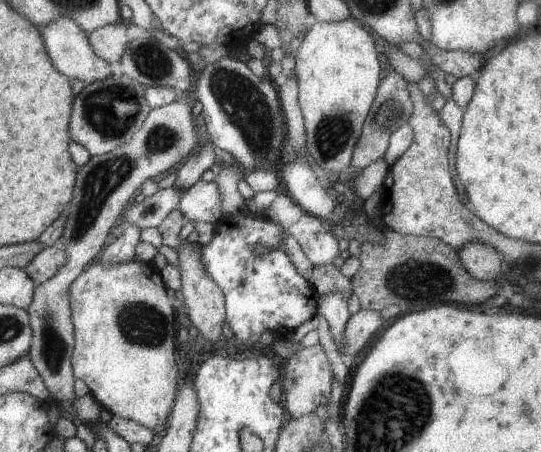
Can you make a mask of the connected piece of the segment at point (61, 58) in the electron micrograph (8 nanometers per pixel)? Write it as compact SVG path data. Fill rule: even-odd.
M59 16L57 20L51 20L45 26L37 26L37 30L43 39L45 50L55 70L64 74L71 81L81 80L81 82L88 85L91 82L95 82L95 80L103 80L103 78L112 75L109 63L93 54L87 40L87 32L79 30L73 20L69 20L65 16Z

